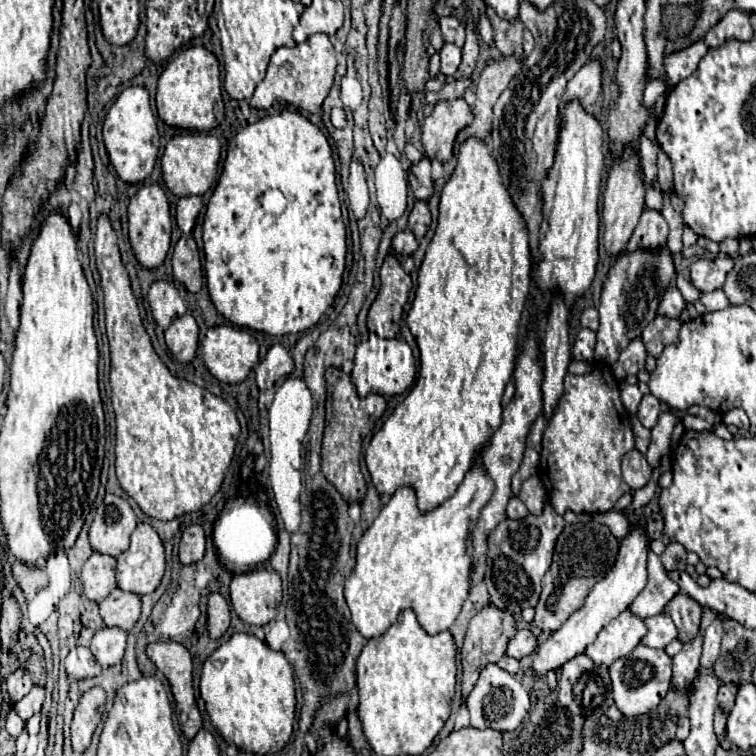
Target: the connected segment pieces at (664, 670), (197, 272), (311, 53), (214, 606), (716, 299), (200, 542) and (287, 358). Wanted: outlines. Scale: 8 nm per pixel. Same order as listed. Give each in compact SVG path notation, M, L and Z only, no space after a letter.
M638 644L628 656L616 660L610 666L610 680L612 680L612 694L614 702L624 716L640 716L654 710L670 690L672 682L672 658L664 650L648 648Z
M182 236L174 246L172 254L174 278L178 278L190 292L198 292L202 288L202 266L196 242L192 238Z
M312 34L306 42L296 44L294 48L282 46L272 54L266 78L256 86L250 106L268 108L274 102L288 102L294 108L312 114L322 106L324 98L328 96L334 82L334 70L336 70L336 56L332 42L328 40L326 34Z
M212 592L208 598L208 632L210 638L220 638L230 626L230 608L220 592Z
M718 288L714 292L708 292L708 294L700 294L700 300L706 306L706 312L718 312L718 310L728 308L728 298L722 292L722 288Z
M192 524L182 532L180 540L180 562L182 564L194 564L204 558L206 548L206 534L200 524Z
M274 344L265 358L255 369L255 379L259 390L272 388L279 378L294 372L294 360L288 348Z

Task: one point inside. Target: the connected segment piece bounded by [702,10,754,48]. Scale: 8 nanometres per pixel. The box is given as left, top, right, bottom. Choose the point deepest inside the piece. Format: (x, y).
(735, 24)

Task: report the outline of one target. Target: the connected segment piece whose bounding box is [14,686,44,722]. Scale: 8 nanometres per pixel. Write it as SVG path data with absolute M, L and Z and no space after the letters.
M32 686L30 694L28 694L28 696L24 696L20 702L16 702L14 706L16 706L18 716L26 722L26 720L30 720L34 714L38 714L38 712L40 712L42 702L44 702L44 688Z

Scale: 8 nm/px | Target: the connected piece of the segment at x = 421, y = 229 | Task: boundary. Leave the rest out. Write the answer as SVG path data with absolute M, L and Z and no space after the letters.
M416 200L414 208L410 212L410 218L408 218L408 228L414 232L414 236L418 240L422 240L428 226L430 226L430 208L424 200Z

